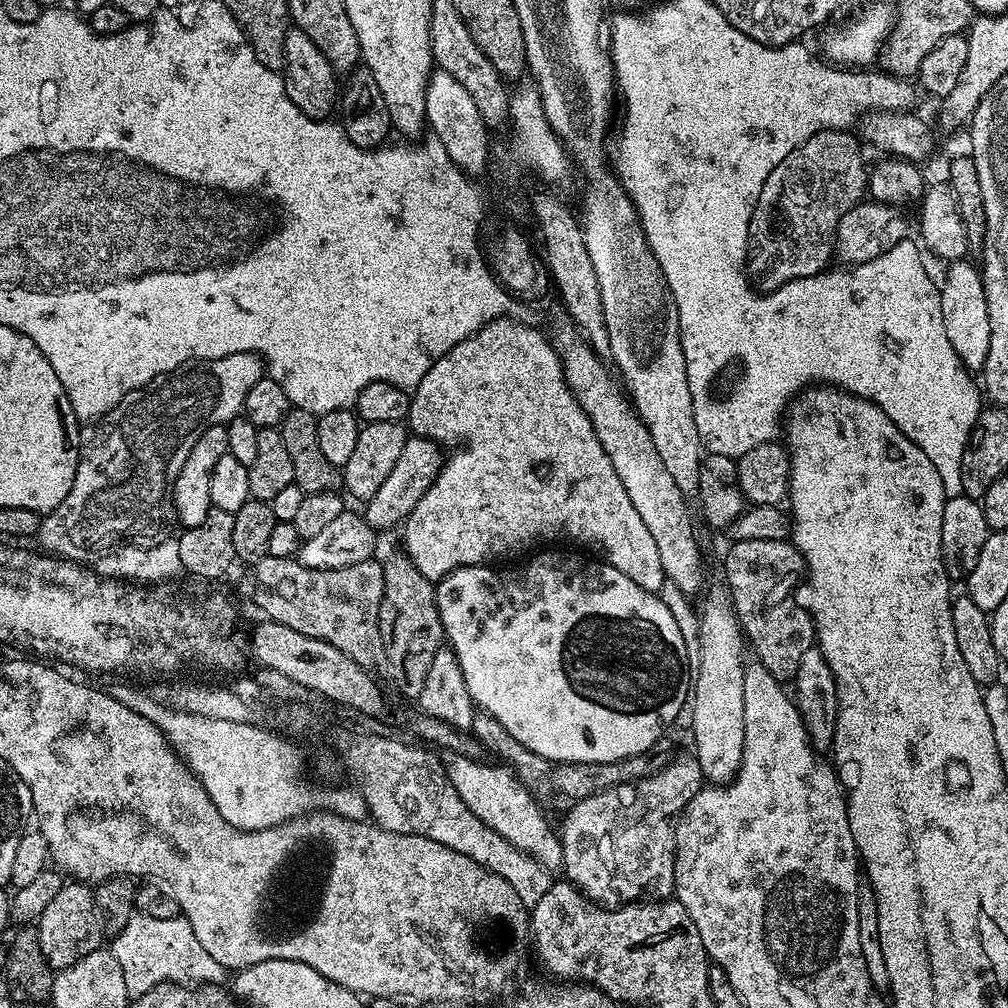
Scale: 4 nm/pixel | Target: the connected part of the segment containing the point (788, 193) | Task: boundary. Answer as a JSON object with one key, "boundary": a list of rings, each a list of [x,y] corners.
{"boundary":[[[835,128],[815,132],[806,138],[806,142],[786,154],[774,170],[770,170],[770,178],[766,178],[762,194],[758,194],[748,231],[747,267],[753,273],[764,272],[760,276],[759,291],[773,292],[778,286],[798,278],[817,276],[829,267],[828,259],[831,261],[834,256],[838,222],[842,222],[844,215],[865,199],[868,186],[869,169],[864,168],[864,160],[860,157],[861,141],[855,136],[856,141],[852,134],[851,131]]]}

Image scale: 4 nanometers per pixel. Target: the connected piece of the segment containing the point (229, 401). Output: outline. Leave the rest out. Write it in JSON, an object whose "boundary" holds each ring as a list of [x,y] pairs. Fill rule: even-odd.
{"boundary":[[[255,352],[226,354],[226,358],[194,360],[178,366],[174,370],[163,372],[161,376],[156,376],[149,384],[144,384],[140,388],[135,388],[130,394],[126,394],[126,398],[122,398],[122,402],[118,402],[118,406],[114,406],[105,416],[101,416],[100,419],[91,421],[81,431],[80,461],[78,462],[78,470],[74,474],[74,486],[70,486],[70,494],[66,494],[63,502],[41,519],[40,531],[38,533],[38,541],[40,540],[41,544],[39,547],[45,553],[55,553],[57,557],[73,560],[76,564],[88,566],[93,563],[91,560],[100,560],[107,552],[108,555],[115,553],[117,548],[125,544],[149,548],[150,546],[158,546],[158,542],[166,542],[173,539],[174,533],[178,528],[178,521],[176,518],[176,507],[172,501],[172,487],[182,470],[182,466],[186,466],[186,458],[190,458],[190,450],[194,450],[194,442],[198,442],[200,435],[210,426],[215,424],[227,425],[228,421],[237,419],[241,415],[244,403],[246,402],[246,394],[250,394],[250,386],[254,386],[254,382],[265,379],[265,376],[266,365]]]}

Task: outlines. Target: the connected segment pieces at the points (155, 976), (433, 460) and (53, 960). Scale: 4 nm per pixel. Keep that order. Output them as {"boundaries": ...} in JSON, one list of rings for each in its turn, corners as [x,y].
{"boundaries":[[[[133,914],[122,931],[115,933],[110,950],[122,966],[129,997],[135,998],[154,990],[159,984],[223,985],[226,969],[194,938],[194,930],[183,915],[174,918],[150,918]]],[[[409,435],[406,446],[402,446],[402,455],[398,457],[398,462],[394,470],[390,470],[390,475],[386,477],[386,482],[363,505],[362,515],[368,521],[371,528],[383,530],[403,525],[408,515],[414,510],[414,506],[426,494],[426,490],[436,481],[436,475],[442,467],[441,445],[434,440],[429,440],[427,436]]],[[[66,882],[48,903],[46,910],[42,910],[34,927],[42,946],[42,954],[46,954],[46,962],[54,970],[74,966],[74,962],[98,950],[106,939],[104,927],[100,924],[100,915],[94,906],[92,888],[84,882]]]]}

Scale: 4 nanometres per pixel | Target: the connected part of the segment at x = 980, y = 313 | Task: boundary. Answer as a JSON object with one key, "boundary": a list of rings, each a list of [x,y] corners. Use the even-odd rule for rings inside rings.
{"boundary":[[[962,259],[947,265],[944,284],[942,280],[939,285],[942,322],[946,326],[950,346],[954,346],[961,364],[969,370],[980,370],[986,362],[986,350],[990,350],[990,314],[986,310],[986,290],[981,269],[968,263],[967,259]]]}

